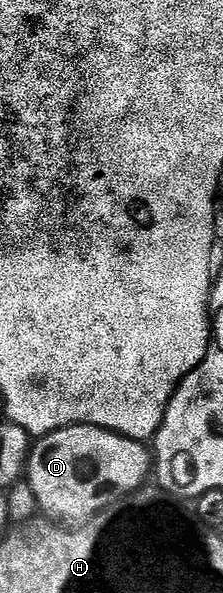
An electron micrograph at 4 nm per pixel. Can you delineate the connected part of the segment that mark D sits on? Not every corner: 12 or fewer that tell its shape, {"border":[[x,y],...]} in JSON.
{"border":[[92,425],[33,444],[39,508],[81,525],[151,478],[145,442]]}

